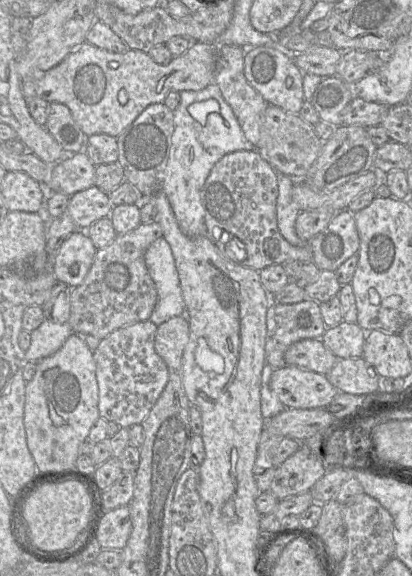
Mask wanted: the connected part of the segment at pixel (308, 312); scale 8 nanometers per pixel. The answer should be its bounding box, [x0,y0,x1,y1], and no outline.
[266,299,326,369]

